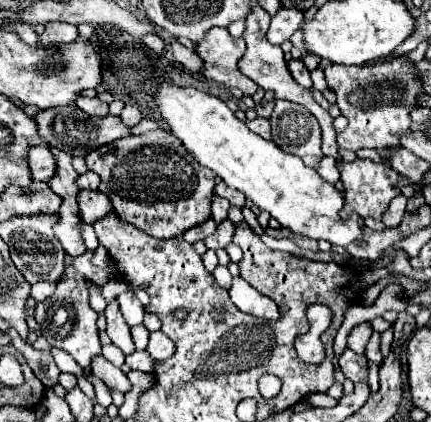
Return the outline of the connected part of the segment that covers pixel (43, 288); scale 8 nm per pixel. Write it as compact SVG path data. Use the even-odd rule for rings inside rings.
M44 281L44 283L36 283L36 285L32 285L32 299L36 301L36 303L40 303L40 301L44 301L46 297L50 297L50 293L54 293L54 289L56 289L56 283L48 283L48 281Z

